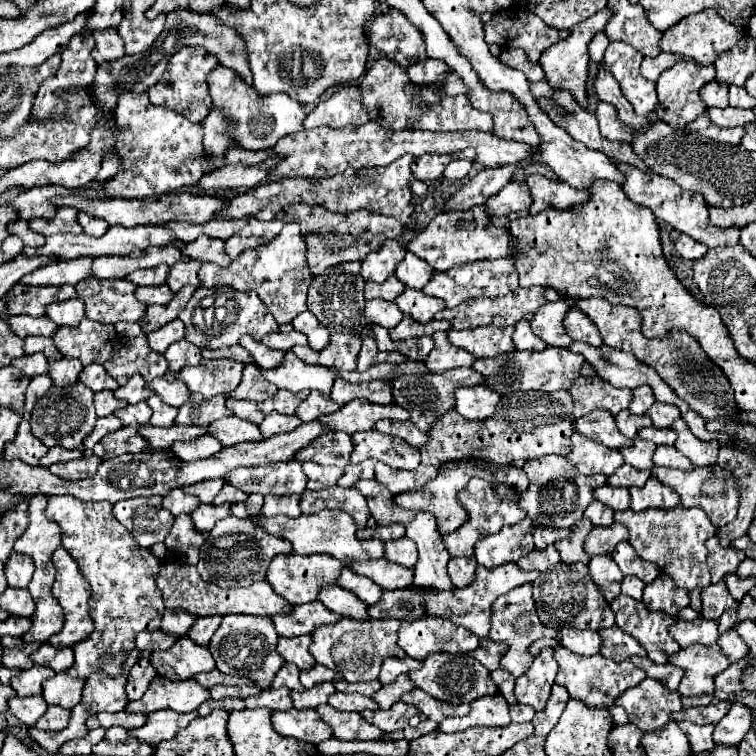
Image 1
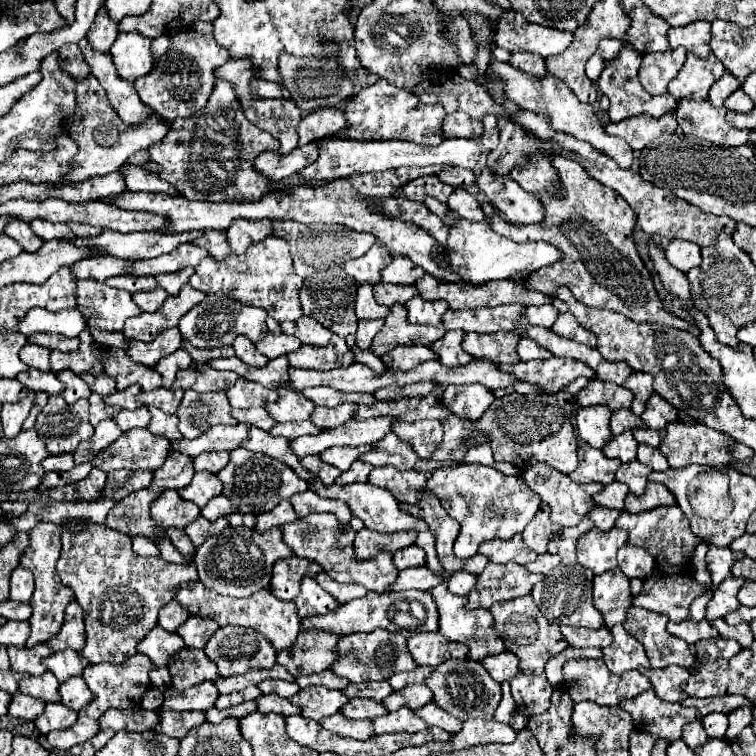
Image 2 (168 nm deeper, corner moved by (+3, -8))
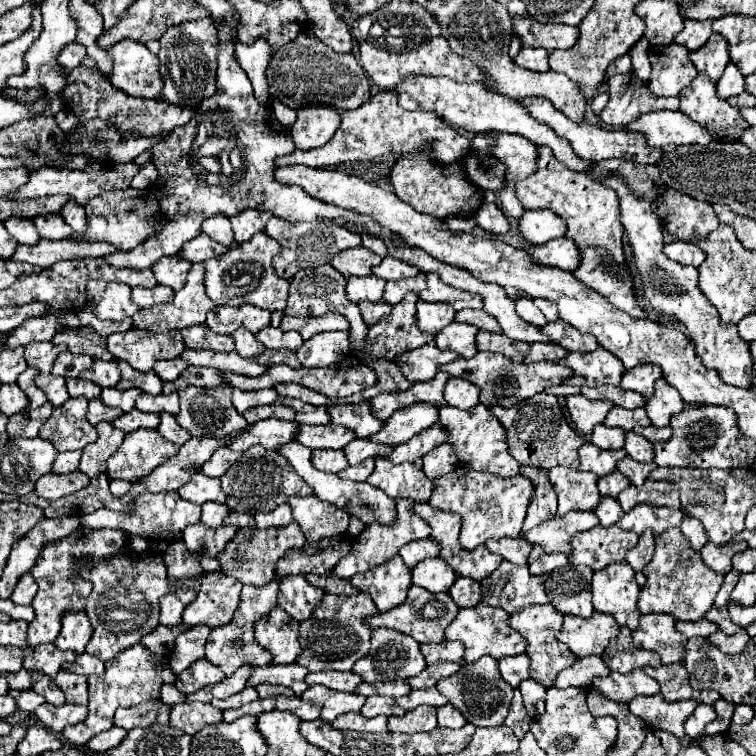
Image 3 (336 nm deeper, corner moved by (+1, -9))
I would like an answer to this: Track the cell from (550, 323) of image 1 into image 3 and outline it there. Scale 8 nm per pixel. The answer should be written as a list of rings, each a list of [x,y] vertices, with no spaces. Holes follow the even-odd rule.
[[[522,296],[522,298],[516,300],[516,312],[518,312],[518,316],[520,316],[522,320],[526,320],[528,324],[538,326],[538,328],[542,328],[542,326],[548,322],[548,320],[542,316],[542,312],[534,306],[532,298],[526,298],[526,296]]]

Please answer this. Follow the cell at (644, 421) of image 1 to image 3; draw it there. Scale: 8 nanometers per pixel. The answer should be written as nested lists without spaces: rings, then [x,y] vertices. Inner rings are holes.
[[[614,406],[606,420],[604,420],[606,426],[618,426],[622,430],[632,430],[636,424],[640,426],[648,426],[650,424],[650,418],[646,414],[644,408],[634,408],[634,410],[628,410],[628,408],[622,408],[622,406]]]

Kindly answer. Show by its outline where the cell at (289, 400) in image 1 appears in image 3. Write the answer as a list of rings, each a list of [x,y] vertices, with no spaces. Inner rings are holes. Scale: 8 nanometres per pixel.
[[[286,398],[284,404],[296,408],[296,420],[300,424],[330,424],[330,414],[326,406],[310,406],[304,402],[296,402],[292,398]]]

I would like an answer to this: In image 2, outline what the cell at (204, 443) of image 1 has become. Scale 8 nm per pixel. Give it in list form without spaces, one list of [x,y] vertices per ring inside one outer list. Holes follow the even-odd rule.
[[[214,451],[214,453],[200,453],[192,459],[194,471],[214,471],[218,473],[228,463],[228,451]]]

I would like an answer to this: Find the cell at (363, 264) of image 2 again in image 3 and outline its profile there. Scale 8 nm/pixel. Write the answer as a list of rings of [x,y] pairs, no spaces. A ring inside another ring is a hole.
[[[348,248],[338,252],[332,258],[332,266],[342,274],[342,276],[370,276],[372,268],[380,264],[382,258],[374,256],[372,252],[366,252],[366,248]]]

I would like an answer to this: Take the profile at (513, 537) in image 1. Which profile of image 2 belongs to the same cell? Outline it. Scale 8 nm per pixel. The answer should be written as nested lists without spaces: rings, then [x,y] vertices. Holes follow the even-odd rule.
[[[514,535],[510,541],[484,541],[478,549],[480,555],[484,555],[492,563],[520,563],[526,565],[534,561],[538,555],[528,549],[522,541],[522,535]]]

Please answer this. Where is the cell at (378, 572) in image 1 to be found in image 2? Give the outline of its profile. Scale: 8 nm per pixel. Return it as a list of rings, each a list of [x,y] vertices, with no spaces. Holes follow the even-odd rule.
[[[410,567],[398,573],[396,581],[390,585],[392,591],[402,591],[402,589],[430,589],[436,583],[440,583],[438,575],[432,575],[428,567]]]

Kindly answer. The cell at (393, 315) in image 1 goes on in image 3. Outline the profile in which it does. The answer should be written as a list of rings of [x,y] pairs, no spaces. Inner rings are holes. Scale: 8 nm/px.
[[[350,276],[346,282],[346,296],[352,302],[358,300],[382,300],[382,292],[384,292],[384,284],[386,280],[378,278],[378,276]]]

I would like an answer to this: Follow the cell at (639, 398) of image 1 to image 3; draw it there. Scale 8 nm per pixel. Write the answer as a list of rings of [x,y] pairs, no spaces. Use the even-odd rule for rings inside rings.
[[[638,364],[636,368],[628,370],[626,376],[622,378],[622,388],[626,390],[634,390],[634,392],[640,392],[642,396],[650,398],[652,392],[654,392],[654,382],[662,376],[662,370],[660,366],[656,364]]]

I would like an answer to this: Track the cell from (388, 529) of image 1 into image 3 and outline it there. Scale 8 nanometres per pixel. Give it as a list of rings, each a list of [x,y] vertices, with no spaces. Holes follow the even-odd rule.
[[[396,498],[396,522],[394,524],[380,524],[380,522],[368,524],[364,528],[364,532],[354,540],[354,548],[352,548],[350,556],[342,558],[336,564],[334,574],[338,578],[350,580],[352,576],[362,574],[362,572],[368,572],[368,570],[372,570],[372,568],[388,562],[390,558],[394,558],[404,544],[408,544],[412,540],[428,538],[430,536],[430,526],[412,510],[412,504],[414,504],[414,500],[410,500],[410,498]]]

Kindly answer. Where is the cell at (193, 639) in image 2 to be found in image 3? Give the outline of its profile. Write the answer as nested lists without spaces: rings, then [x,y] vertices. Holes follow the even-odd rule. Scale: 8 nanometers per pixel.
[[[208,572],[202,578],[198,596],[184,610],[184,624],[190,628],[198,624],[216,628],[230,622],[240,600],[240,590],[242,584],[232,576],[222,572]],[[230,594],[234,594],[234,598]]]

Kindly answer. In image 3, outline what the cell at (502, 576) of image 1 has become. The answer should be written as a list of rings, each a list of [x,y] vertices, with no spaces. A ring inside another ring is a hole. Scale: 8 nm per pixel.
[[[502,562],[500,568],[482,582],[484,602],[502,606],[506,612],[518,612],[532,604],[548,604],[544,576],[532,576],[528,566]]]

